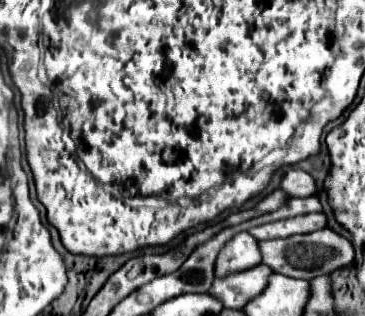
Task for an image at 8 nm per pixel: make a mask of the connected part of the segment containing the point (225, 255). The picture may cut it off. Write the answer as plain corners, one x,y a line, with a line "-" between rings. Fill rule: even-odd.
239,232
229,242
225,242
221,252
217,254
215,274
227,276
231,272
253,268
255,264
259,264
257,240
249,232

